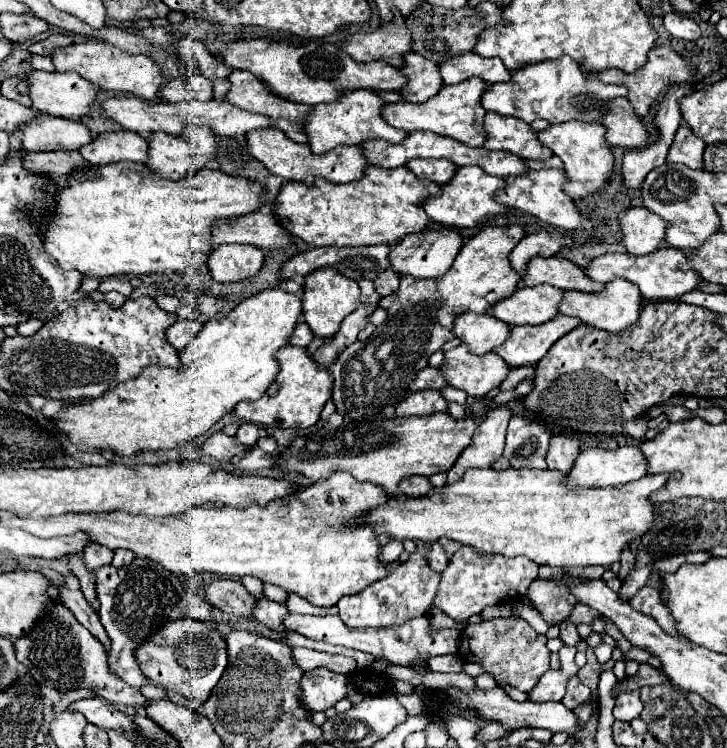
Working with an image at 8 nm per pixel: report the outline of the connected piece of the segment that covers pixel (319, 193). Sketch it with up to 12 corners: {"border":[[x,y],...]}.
{"border":[[368,166],[282,184],[274,214],[310,246],[392,246],[440,186]]}

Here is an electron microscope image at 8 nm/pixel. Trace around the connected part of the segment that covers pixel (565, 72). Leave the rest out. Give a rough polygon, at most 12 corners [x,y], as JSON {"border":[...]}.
{"border":[[572,58],[514,70],[488,86],[488,112],[526,124],[600,122],[624,86],[592,80]]}

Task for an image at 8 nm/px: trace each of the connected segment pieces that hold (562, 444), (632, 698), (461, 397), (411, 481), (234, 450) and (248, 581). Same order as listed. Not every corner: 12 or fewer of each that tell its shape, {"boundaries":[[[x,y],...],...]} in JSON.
{"boundaries":[[[550,438],[548,470],[568,472],[580,452],[576,438]],[[640,692],[616,696],[614,718],[634,720],[642,714]],[[446,386],[441,393],[447,402],[466,403],[467,394]],[[408,476],[398,484],[406,496],[422,496],[432,488],[426,476]],[[224,432],[210,436],[202,446],[204,454],[222,464],[232,456],[250,450]],[[244,576],[244,588],[254,596],[262,598],[262,582],[254,576]]]}

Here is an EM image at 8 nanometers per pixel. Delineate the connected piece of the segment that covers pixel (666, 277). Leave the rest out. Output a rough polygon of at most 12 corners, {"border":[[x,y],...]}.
{"border":[[604,254],[586,266],[600,284],[636,284],[648,300],[676,300],[700,282],[686,254]]}

